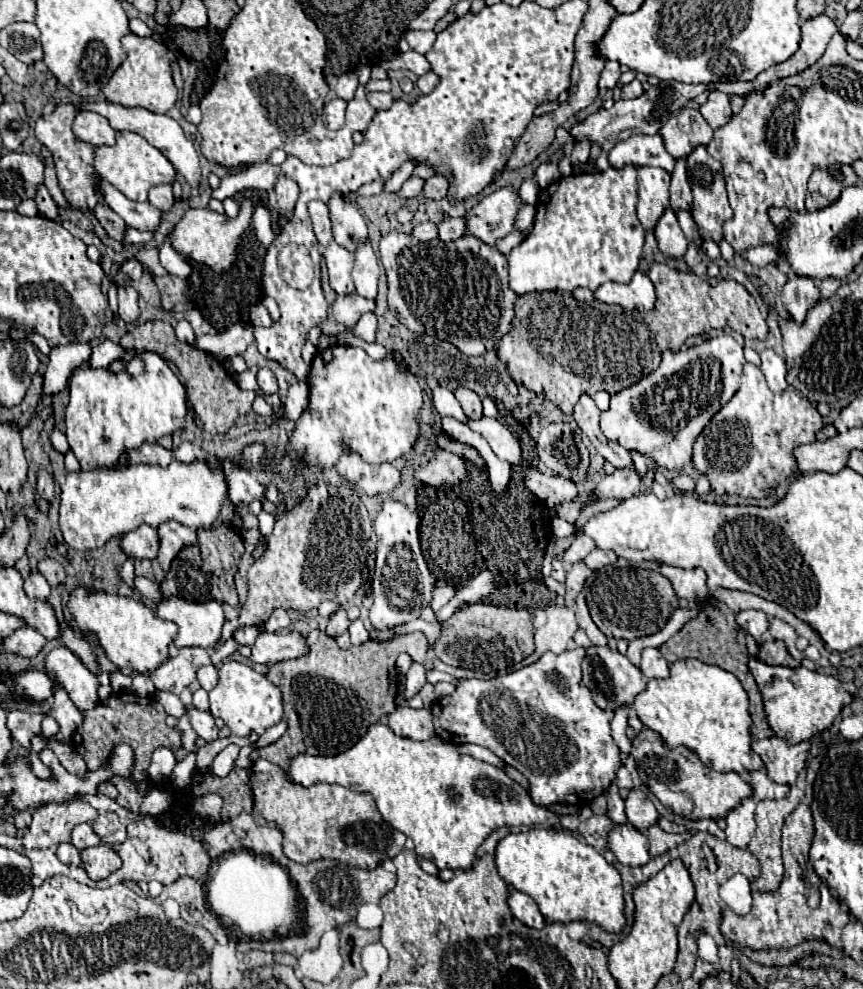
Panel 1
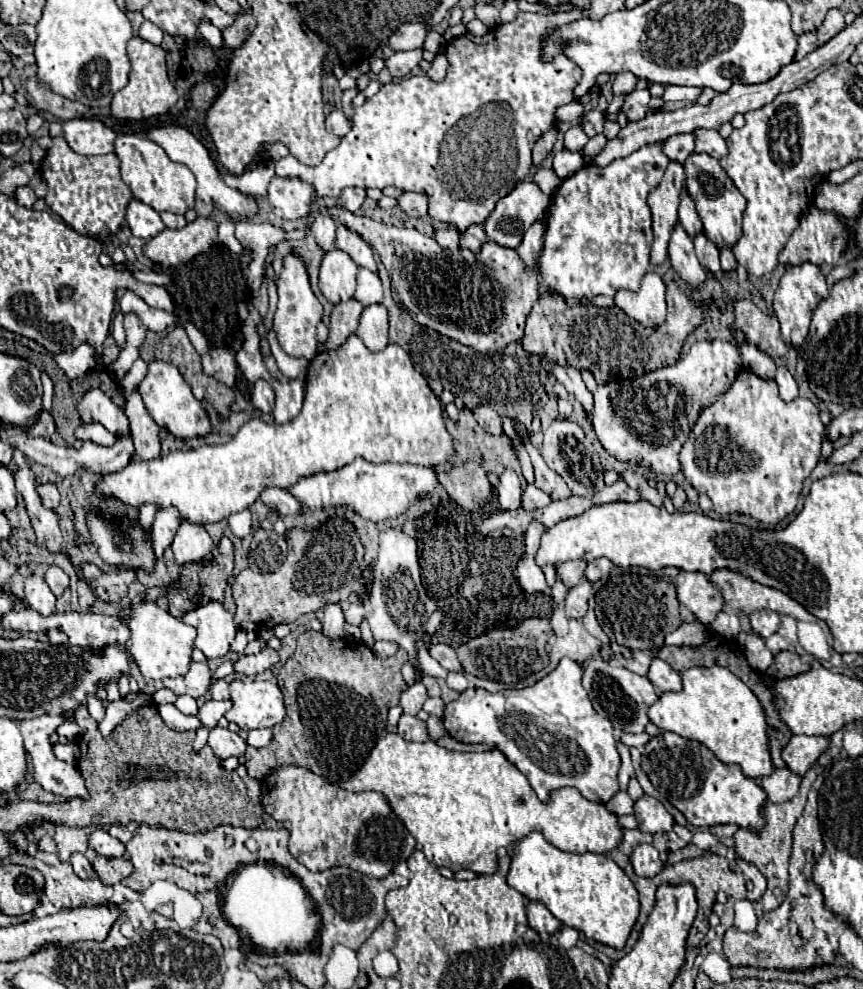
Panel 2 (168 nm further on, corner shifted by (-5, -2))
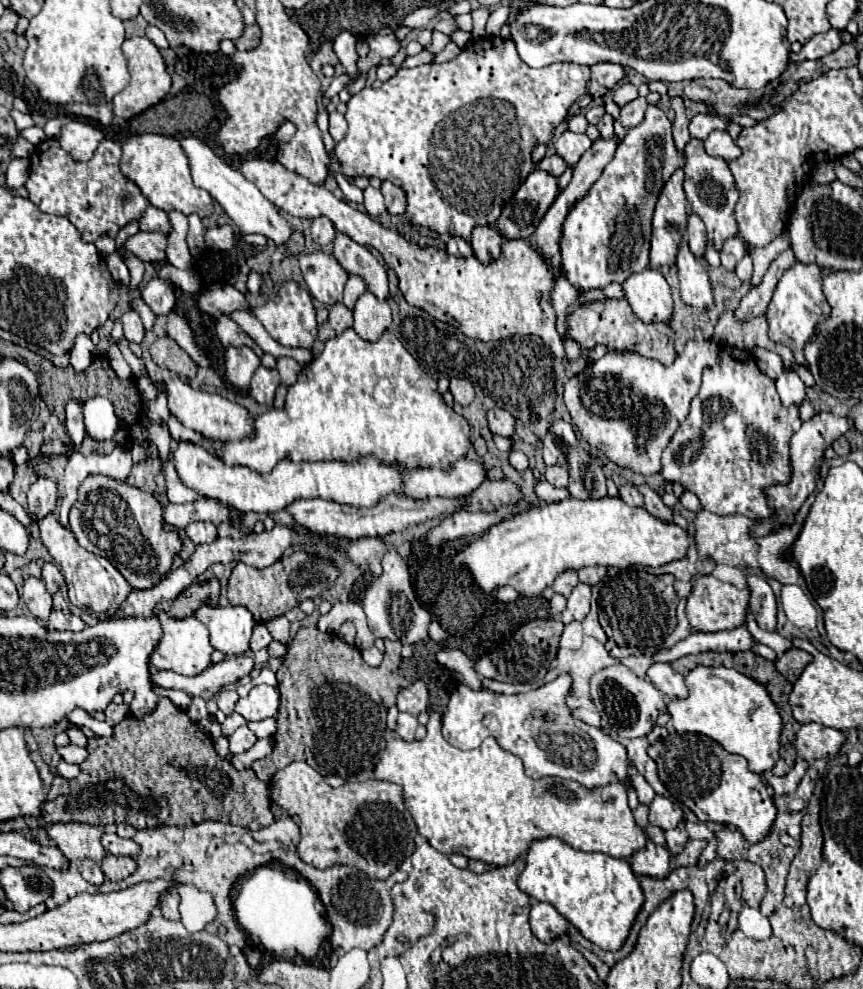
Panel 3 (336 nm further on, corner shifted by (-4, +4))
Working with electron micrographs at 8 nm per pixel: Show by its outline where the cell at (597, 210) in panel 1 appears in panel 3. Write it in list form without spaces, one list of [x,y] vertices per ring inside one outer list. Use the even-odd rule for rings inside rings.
[[[648,106],[642,124],[628,130],[614,160],[604,168],[590,192],[574,204],[564,222],[560,254],[570,284],[586,292],[604,288],[610,282],[624,282],[630,274],[648,268],[656,200],[674,170],[684,168],[684,164],[686,156],[672,140],[672,122],[658,106]]]

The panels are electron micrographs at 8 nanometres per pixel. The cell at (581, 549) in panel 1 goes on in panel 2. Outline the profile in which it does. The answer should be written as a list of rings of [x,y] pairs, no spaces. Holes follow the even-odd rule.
[[[569,560],[569,562],[563,562],[561,568],[559,568],[559,578],[565,582],[567,588],[571,588],[571,586],[575,586],[583,578],[585,568],[587,568],[587,562],[585,560]]]

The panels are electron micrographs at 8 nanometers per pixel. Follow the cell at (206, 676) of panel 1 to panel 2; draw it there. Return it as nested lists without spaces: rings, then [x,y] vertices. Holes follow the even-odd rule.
[[[225,678],[215,680],[211,686],[211,698],[213,700],[229,700],[229,684]]]

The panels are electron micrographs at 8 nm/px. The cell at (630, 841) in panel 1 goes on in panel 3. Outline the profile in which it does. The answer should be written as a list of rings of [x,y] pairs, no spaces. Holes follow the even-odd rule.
[[[650,842],[644,850],[636,852],[628,862],[632,870],[642,876],[666,878],[670,874],[670,852],[654,842]]]

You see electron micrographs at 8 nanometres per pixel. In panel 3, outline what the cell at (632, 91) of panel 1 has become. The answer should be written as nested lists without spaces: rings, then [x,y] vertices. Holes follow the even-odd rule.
[[[638,98],[638,100],[632,100],[630,104],[626,104],[626,106],[622,106],[622,110],[620,110],[620,124],[626,128],[626,130],[630,130],[630,128],[634,128],[634,126],[638,126],[642,120],[644,120],[644,112],[646,112],[646,98]]]

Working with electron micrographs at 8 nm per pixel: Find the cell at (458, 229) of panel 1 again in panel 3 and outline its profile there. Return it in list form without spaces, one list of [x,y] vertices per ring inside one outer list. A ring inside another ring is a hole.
[[[478,226],[478,228],[474,228],[472,240],[470,240],[470,244],[474,248],[474,254],[482,264],[490,264],[500,256],[502,242],[504,242],[504,238],[494,226]]]

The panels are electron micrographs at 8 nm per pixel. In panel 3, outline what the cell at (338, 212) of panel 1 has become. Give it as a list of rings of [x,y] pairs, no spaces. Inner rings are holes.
[[[338,232],[334,240],[334,258],[348,272],[356,274],[366,282],[368,292],[378,300],[388,298],[388,274],[376,256],[368,252],[366,246],[350,240],[346,234]]]

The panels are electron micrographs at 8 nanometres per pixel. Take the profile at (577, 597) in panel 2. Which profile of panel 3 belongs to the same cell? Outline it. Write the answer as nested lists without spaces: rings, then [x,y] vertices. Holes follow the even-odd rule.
[[[578,584],[572,594],[568,596],[568,606],[562,612],[562,622],[568,624],[572,620],[582,622],[586,618],[586,614],[590,612],[590,586],[586,584]]]

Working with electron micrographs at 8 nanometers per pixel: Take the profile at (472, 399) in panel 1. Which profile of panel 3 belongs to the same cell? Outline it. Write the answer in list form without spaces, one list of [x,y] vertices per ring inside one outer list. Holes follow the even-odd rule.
[[[494,408],[488,412],[488,424],[492,434],[500,436],[514,436],[514,416],[502,408]]]

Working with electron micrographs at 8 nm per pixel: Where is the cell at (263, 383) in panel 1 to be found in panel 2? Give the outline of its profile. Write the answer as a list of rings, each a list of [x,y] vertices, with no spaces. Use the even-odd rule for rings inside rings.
[[[257,380],[251,390],[251,400],[261,412],[271,412],[275,406],[275,392],[267,380]]]

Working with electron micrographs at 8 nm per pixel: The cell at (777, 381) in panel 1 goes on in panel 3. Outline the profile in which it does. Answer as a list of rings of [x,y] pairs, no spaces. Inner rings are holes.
[[[786,370],[776,378],[776,390],[780,394],[782,404],[792,406],[792,404],[802,404],[806,386],[804,386],[804,382],[800,380],[800,376],[796,372]]]

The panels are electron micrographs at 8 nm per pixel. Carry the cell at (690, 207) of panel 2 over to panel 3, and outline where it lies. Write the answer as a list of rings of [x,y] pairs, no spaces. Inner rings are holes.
[[[690,214],[690,218],[688,218],[686,242],[688,242],[688,246],[690,246],[690,252],[692,252],[696,258],[702,258],[702,256],[704,256],[706,244],[708,244],[706,226],[702,224],[702,220],[700,220],[696,214]]]

